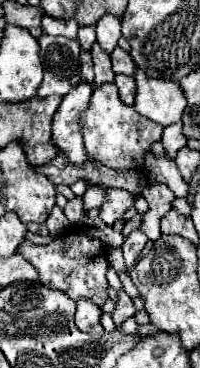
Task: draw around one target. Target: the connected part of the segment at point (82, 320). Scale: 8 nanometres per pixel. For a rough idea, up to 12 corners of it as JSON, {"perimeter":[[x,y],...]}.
{"perimeter":[[84,297],[76,301],[76,327],[104,333],[100,307]]}

